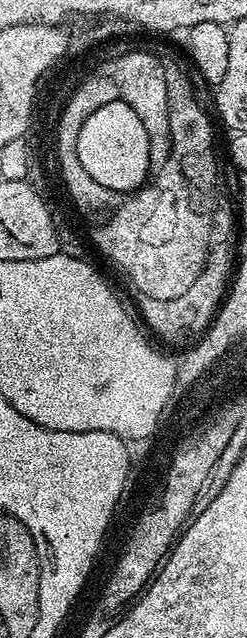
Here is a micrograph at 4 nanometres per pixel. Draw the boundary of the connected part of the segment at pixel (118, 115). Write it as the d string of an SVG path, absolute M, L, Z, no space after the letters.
M121 99L93 110L93 114L85 118L77 139L77 153L90 177L107 192L131 194L148 179L149 135L141 124L141 118Z

